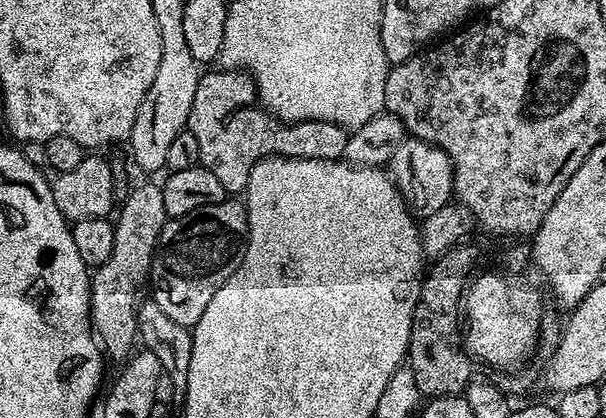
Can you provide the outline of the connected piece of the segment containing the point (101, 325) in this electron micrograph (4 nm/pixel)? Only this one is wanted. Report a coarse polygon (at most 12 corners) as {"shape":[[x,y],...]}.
{"shape":[[158,184],[113,221],[91,279],[91,323],[116,363],[136,348],[151,257],[169,220]]}

